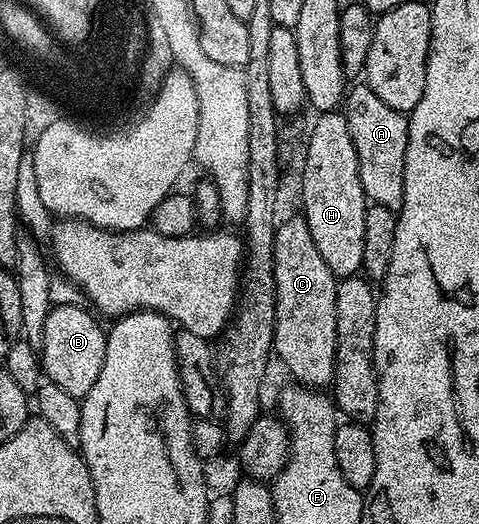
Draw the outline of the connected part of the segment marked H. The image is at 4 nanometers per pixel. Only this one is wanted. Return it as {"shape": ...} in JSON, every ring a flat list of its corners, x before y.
{"shape":[[332,111,330,113,320,113,314,118,316,121,311,125,311,134,307,137,307,154,303,157,303,209,302,216,307,218,309,231,313,231,313,243,317,243,317,251,321,251,321,259,329,263,329,271,335,273,336,278,356,276,363,268,363,256,365,255,365,211,369,204,367,196,363,194,361,187,361,175,357,167,357,147,353,147,353,135,349,135,349,123,342,112]]}

